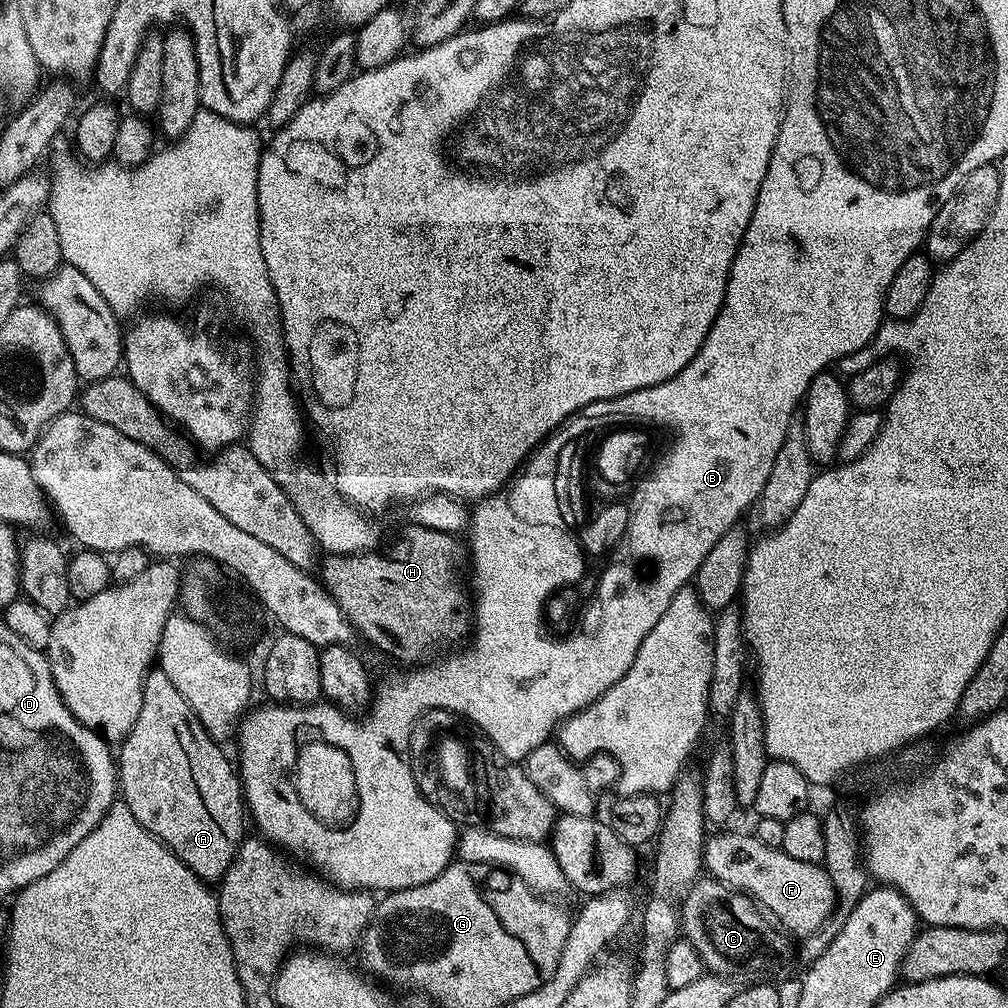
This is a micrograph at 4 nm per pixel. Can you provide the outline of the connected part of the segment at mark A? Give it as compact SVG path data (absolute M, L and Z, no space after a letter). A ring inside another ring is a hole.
M153 670L145 675L138 722L134 722L130 734L124 737L119 748L118 792L130 814L134 814L136 821L161 844L165 844L184 865L194 870L199 880L223 880L241 840L246 836L246 804L242 799L240 777L233 761L231 764L227 754L220 749L223 747L206 734L186 698L178 694L174 682L170 682L164 672Z

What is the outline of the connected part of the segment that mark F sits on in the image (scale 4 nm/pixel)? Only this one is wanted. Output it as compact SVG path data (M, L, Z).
M724 832L721 836L709 835L704 846L704 868L711 879L756 901L789 937L803 938L814 934L837 907L836 891L824 867L798 862L798 858L790 858L790 854L782 849L758 842L755 834Z

